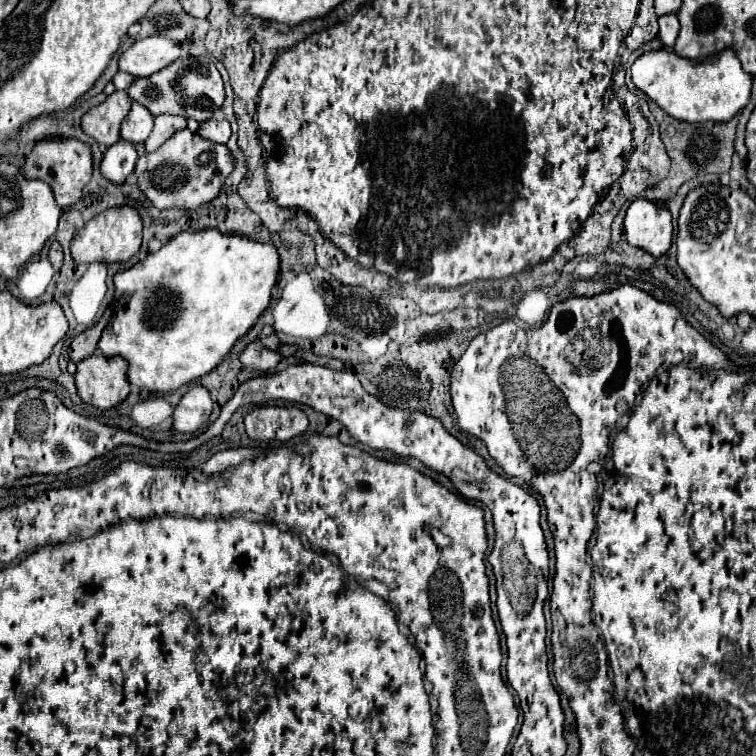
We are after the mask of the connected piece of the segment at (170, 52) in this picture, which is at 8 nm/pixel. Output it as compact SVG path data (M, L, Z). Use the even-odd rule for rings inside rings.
M153 35L135 41L127 51L123 51L119 57L119 69L131 73L133 77L153 75L153 71L159 71L169 61L177 59L179 53L181 51L175 41Z

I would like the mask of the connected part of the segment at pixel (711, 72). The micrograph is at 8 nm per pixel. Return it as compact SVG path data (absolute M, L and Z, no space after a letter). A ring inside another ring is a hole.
M669 49L647 51L633 63L631 79L635 87L649 95L667 115L687 123L729 121L747 105L751 93L751 75L741 69L733 51L723 51L701 61L673 55Z

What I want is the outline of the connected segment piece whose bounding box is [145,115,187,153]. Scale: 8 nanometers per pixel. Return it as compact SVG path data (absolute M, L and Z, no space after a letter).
M157 115L155 117L155 127L151 131L151 135L145 141L145 149L151 153L155 151L161 143L165 143L165 139L169 139L169 135L173 135L173 131L181 131L187 127L187 119L179 117L179 115Z

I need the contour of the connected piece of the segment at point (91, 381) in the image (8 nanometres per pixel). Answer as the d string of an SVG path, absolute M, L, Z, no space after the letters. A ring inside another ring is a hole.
M101 353L83 359L75 373L77 395L99 409L109 409L129 395L127 363L121 357L109 359Z

